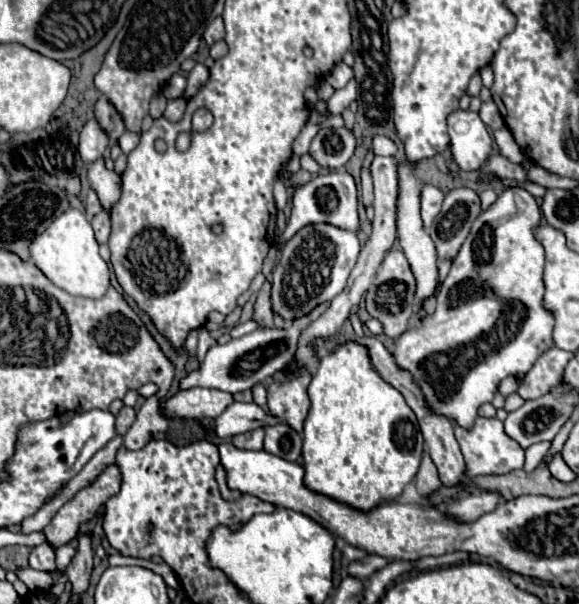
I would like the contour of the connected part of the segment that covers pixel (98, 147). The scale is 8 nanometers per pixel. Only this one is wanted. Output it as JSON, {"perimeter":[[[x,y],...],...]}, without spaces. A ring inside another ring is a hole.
{"perimeter":[[[92,117],[80,133],[78,151],[80,151],[80,157],[84,159],[84,163],[92,163],[92,161],[100,159],[108,147],[108,141],[110,139],[108,139],[106,131],[102,131],[102,127],[98,127],[98,119]]]}

